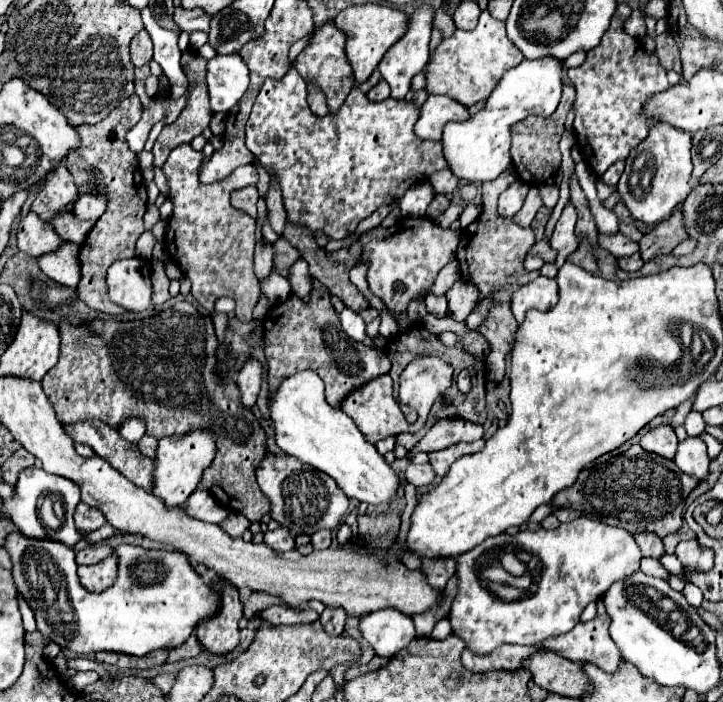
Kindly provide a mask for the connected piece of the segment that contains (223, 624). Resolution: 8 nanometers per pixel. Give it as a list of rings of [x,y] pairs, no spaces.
[[[220,584],[222,590],[222,610],[210,622],[202,622],[196,630],[196,638],[204,650],[210,654],[230,654],[240,642],[238,622],[242,618],[242,602],[238,598],[238,590]]]

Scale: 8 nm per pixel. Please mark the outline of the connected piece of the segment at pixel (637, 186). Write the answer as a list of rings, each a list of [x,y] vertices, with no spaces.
[[[656,122],[652,124],[646,140],[636,146],[626,158],[626,168],[618,182],[618,194],[622,196],[622,202],[626,204],[634,220],[656,226],[668,220],[672,216],[672,210],[680,206],[690,194],[690,172],[690,134],[672,130],[672,126],[666,126],[664,122]]]

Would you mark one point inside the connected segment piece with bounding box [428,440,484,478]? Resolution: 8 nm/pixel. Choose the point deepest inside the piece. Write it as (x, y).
(441, 460)

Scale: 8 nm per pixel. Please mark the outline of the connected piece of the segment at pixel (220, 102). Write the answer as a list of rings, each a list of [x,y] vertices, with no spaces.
[[[238,54],[214,56],[206,70],[212,112],[230,112],[248,88],[248,66]]]

